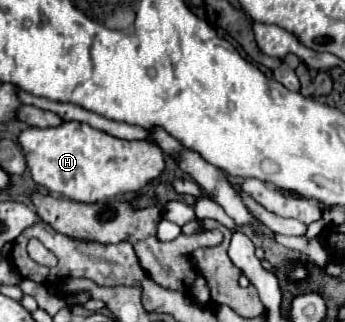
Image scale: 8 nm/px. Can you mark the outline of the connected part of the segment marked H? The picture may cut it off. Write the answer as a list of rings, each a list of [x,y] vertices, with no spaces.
[[[65,122],[57,128],[27,128],[19,134],[19,144],[25,152],[33,180],[75,202],[99,202],[129,192],[139,192],[151,180],[157,180],[165,170],[163,150],[151,142],[129,142],[101,134],[83,122]]]

